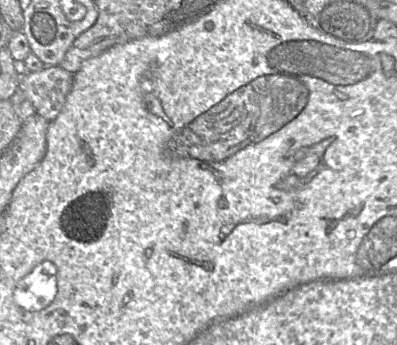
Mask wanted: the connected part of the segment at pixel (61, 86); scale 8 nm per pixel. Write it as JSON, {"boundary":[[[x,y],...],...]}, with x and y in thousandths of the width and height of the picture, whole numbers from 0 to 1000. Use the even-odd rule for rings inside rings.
{"boundary":[[[149,188],[48,223],[45,252],[81,299],[93,330],[118,351],[141,345],[179,261],[186,214]]]}

